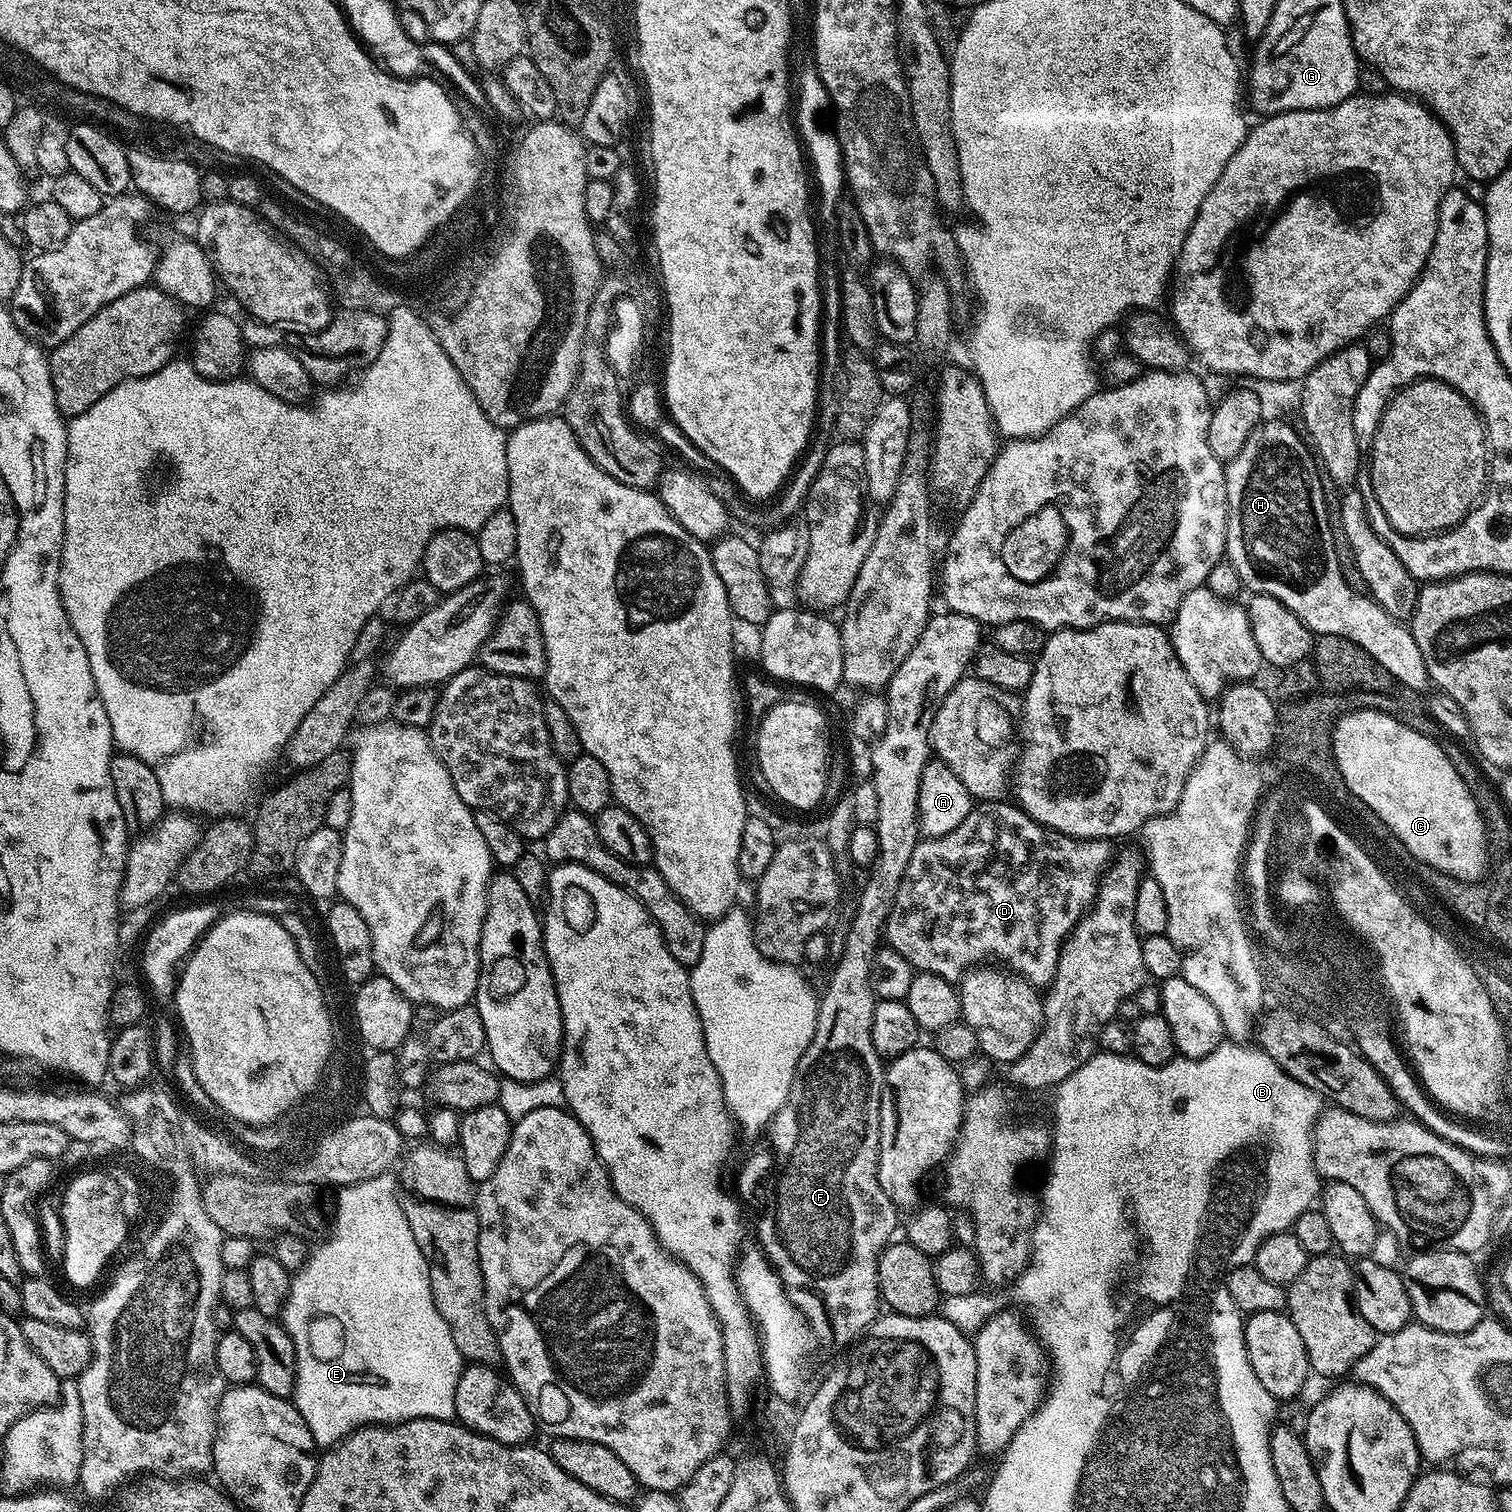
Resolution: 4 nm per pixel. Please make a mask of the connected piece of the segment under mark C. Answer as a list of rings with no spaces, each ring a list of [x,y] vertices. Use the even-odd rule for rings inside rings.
[[[1365,706],[1345,711],[1336,721],[1332,730],[1332,756],[1346,786],[1370,806],[1414,858],[1455,879],[1483,881],[1484,871],[1490,868],[1490,833],[1466,782],[1458,770],[1454,770],[1437,741],[1426,738],[1403,719],[1385,712],[1375,712],[1371,706]]]

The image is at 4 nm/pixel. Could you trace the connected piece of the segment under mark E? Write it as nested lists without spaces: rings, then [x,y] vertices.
[[[385,1174],[369,1180],[360,1180],[339,1189],[340,1197],[336,1200],[336,1229],[332,1237],[313,1251],[307,1263],[295,1273],[290,1286],[288,1301],[282,1313],[284,1329],[292,1335],[296,1344],[296,1390],[294,1403],[302,1414],[304,1425],[316,1439],[321,1449],[327,1450],[340,1443],[357,1428],[369,1426],[391,1426],[403,1420],[446,1420],[451,1421],[456,1415],[454,1406],[454,1390],[458,1390],[458,1378],[462,1371],[462,1357],[458,1346],[454,1346],[454,1338],[450,1338],[450,1326],[446,1326],[446,1318],[438,1314],[438,1306],[434,1306],[434,1298],[430,1290],[430,1274],[428,1258],[422,1254],[418,1242],[408,1225],[404,1208],[398,1195],[398,1180],[395,1175]]]

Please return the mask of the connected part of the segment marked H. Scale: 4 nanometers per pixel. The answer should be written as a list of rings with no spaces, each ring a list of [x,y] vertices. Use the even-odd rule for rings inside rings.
[[[1283,419],[1259,423],[1237,456],[1224,464],[1224,485],[1230,509],[1228,533],[1224,536],[1228,563],[1238,570],[1241,585],[1249,593],[1278,598],[1278,602],[1287,606],[1317,637],[1341,636],[1344,639],[1341,641],[1362,646],[1370,658],[1390,670],[1398,684],[1424,690],[1430,684],[1428,671],[1426,662],[1422,662],[1422,650],[1418,650],[1418,642],[1412,637],[1411,627],[1386,614],[1371,596],[1346,586],[1345,569],[1340,569],[1340,560],[1336,557],[1336,540],[1332,537],[1334,524],[1328,521],[1325,481],[1317,457],[1305,437],[1301,433],[1300,437],[1286,423]]]

